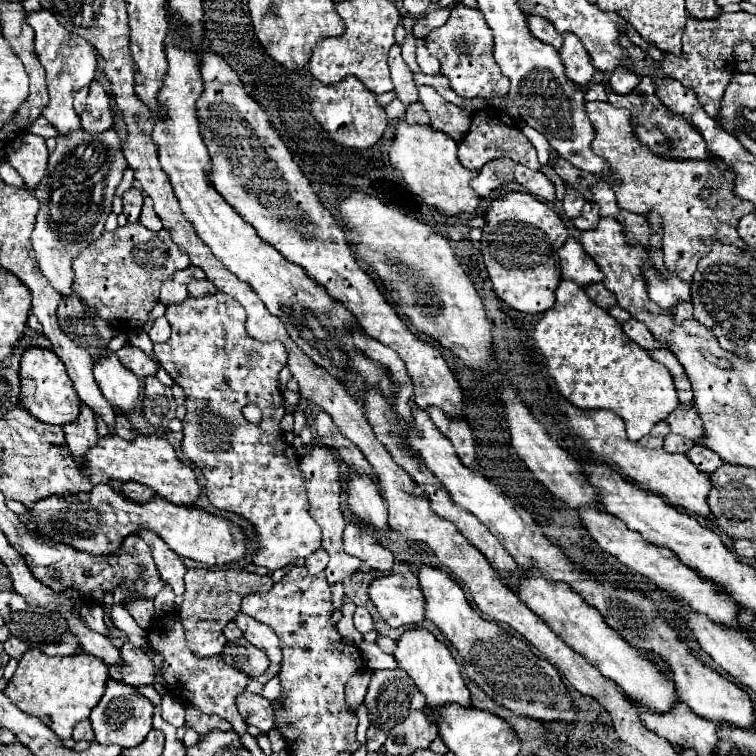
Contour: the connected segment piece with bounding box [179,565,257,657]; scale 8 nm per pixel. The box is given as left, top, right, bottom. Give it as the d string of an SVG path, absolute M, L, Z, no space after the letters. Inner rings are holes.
M199 567L189 569L185 573L185 593L183 593L183 605L179 607L181 623L185 627L185 639L189 643L189 649L197 657L213 657L219 655L227 643L223 635L223 627L237 615L239 611L239 595L233 591L239 591L239 581L233 585L233 575L257 575L249 573L239 567Z

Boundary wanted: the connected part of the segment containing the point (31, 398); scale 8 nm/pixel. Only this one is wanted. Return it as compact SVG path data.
M37 347L25 349L19 363L19 379L19 405L29 411L29 415L33 415L37 421L51 425L67 425L79 417L79 397L65 371L65 365L53 351Z

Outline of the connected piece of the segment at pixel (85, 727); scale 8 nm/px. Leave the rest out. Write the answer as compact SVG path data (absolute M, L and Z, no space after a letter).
M81 721L81 723L77 723L75 725L75 729L73 729L73 741L95 741L95 737L93 737L93 729L91 729L91 723L89 721Z

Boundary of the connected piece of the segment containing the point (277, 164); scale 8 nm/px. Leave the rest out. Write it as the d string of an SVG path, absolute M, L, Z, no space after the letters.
M203 49L201 77L205 89L197 101L197 111L201 137L213 163L211 181L215 189L249 225L255 227L261 239L277 247L287 261L303 267L305 273L325 287L331 297L343 303L369 337L401 355L415 385L417 407L425 409L435 405L451 419L463 417L463 391L439 349L417 339L407 329L395 309L379 293L373 279L357 265L343 229L319 203L311 183L293 161L289 149L267 121L267 115L261 111L257 101L245 93L237 73L217 53Z

